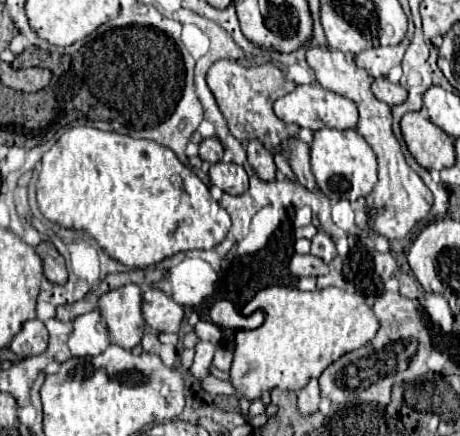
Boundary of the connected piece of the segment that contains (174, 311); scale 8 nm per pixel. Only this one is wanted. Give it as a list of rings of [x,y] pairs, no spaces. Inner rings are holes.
[[[149,289],[143,293],[143,319],[159,333],[177,333],[183,319],[183,307],[167,297],[161,289]]]

